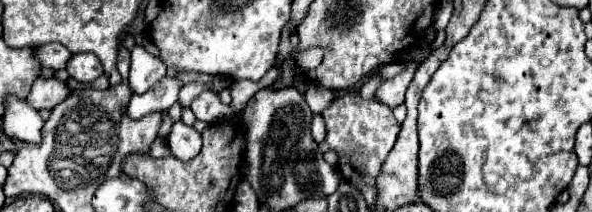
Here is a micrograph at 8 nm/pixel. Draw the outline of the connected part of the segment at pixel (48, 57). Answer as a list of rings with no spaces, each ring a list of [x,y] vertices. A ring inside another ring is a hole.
[[[49,43],[37,49],[37,57],[43,63],[43,67],[53,67],[53,69],[65,69],[67,61],[71,59],[71,51],[59,43]]]

